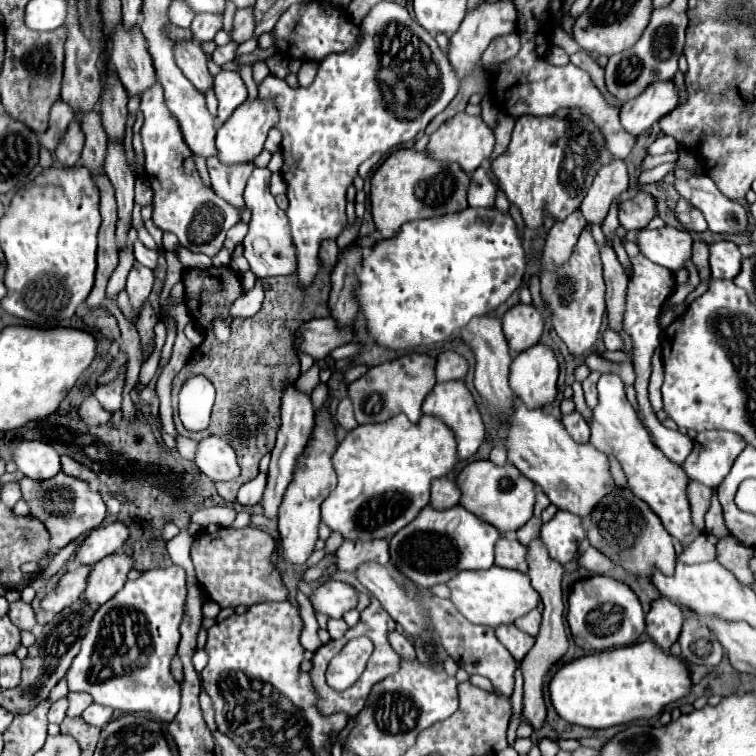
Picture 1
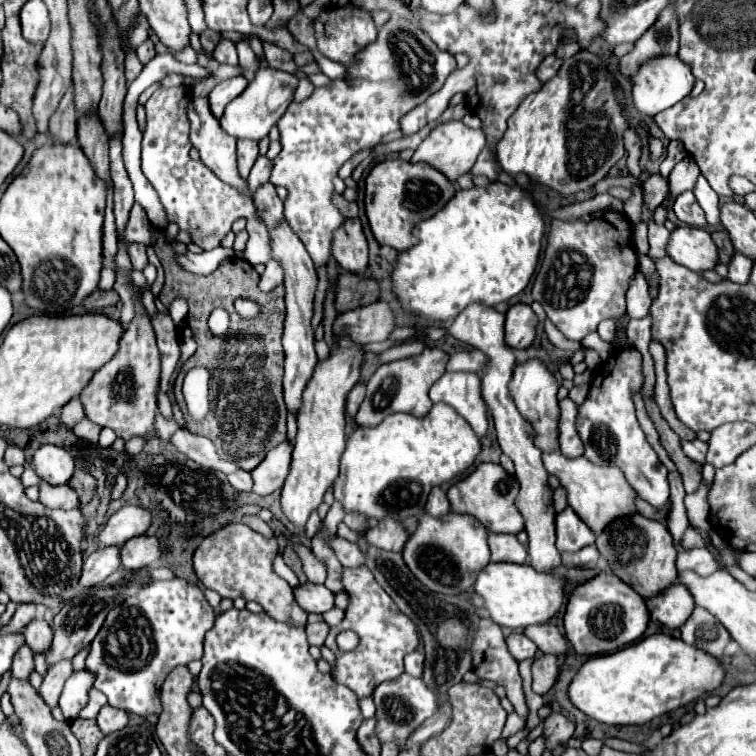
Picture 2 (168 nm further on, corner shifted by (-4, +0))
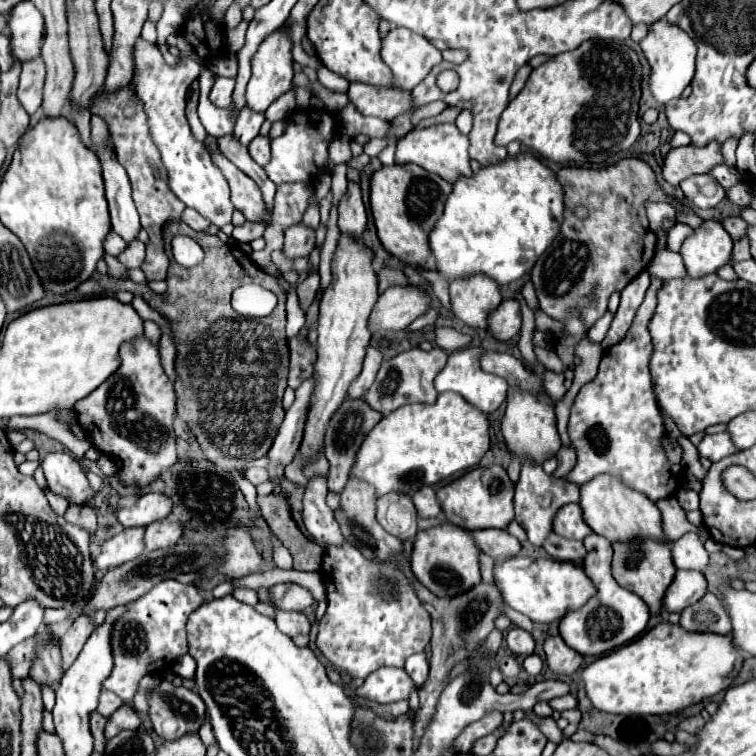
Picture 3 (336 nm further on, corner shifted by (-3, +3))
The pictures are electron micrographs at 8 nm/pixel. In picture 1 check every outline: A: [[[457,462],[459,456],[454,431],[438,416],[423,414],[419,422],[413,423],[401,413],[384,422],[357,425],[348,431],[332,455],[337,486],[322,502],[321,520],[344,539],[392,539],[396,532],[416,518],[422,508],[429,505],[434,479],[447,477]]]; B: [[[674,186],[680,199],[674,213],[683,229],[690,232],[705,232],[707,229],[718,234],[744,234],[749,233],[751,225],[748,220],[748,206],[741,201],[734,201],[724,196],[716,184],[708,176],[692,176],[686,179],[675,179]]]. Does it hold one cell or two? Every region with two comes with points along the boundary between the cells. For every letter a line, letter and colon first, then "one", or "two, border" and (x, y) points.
A: one
B: two, border (680, 197), (682, 196), (687, 199), (703, 215), (708, 228)

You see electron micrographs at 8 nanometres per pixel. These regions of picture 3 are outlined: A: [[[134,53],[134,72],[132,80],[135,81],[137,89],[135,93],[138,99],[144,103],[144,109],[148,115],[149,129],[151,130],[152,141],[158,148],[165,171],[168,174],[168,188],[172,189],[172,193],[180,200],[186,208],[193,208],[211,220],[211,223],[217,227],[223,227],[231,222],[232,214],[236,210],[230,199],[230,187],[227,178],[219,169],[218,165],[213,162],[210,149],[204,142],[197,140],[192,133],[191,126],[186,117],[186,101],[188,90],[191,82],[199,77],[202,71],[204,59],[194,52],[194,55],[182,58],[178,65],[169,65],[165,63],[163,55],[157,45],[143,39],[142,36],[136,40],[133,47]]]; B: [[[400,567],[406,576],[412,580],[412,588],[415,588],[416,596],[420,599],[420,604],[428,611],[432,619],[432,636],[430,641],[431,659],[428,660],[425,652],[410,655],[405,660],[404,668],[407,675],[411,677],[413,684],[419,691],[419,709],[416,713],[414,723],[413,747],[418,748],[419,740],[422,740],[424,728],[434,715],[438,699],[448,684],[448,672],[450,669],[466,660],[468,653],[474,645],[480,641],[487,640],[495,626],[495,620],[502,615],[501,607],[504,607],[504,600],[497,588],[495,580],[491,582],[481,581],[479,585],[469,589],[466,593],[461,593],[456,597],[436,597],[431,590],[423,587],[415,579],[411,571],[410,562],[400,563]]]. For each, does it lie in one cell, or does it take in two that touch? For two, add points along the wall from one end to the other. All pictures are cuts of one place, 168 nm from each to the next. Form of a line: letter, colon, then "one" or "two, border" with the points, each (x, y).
A: one
B: two, border (428, 660), (428, 675), (418, 688)

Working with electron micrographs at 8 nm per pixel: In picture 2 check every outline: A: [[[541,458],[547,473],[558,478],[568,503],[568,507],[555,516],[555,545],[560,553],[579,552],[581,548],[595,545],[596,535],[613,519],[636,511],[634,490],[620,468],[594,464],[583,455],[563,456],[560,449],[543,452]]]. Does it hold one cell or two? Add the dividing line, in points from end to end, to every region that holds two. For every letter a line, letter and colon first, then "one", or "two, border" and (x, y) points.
A: two, border (568, 507), (582, 520), (596, 534)

